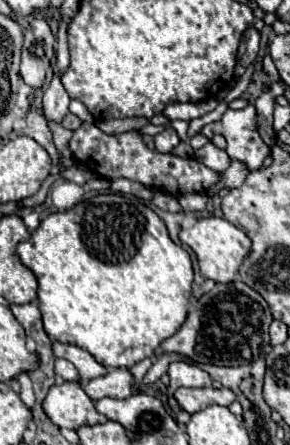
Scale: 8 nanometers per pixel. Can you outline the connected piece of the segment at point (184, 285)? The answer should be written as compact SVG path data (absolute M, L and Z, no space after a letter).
M96 195L70 211L50 213L28 241L18 243L16 251L38 279L38 307L46 333L86 349L104 367L130 369L150 357L186 319L194 281L192 259L168 237L164 221L134 195Z

